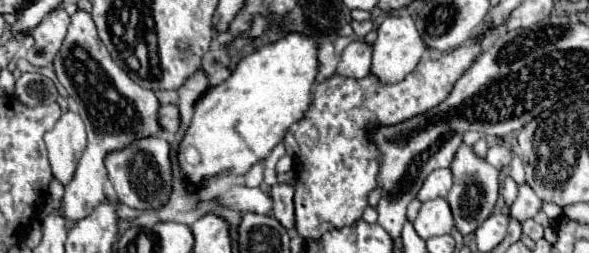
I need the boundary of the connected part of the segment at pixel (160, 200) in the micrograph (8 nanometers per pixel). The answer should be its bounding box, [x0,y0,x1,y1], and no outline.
[106,138,172,210]

